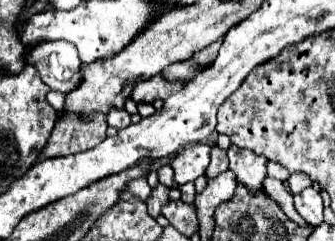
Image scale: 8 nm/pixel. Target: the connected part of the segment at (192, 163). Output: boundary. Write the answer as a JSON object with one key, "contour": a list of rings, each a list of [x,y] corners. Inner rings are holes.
{"contour":[[[198,143],[180,151],[170,163],[174,169],[174,181],[178,185],[184,185],[202,177],[210,165],[210,149],[212,147],[206,143]]]}

